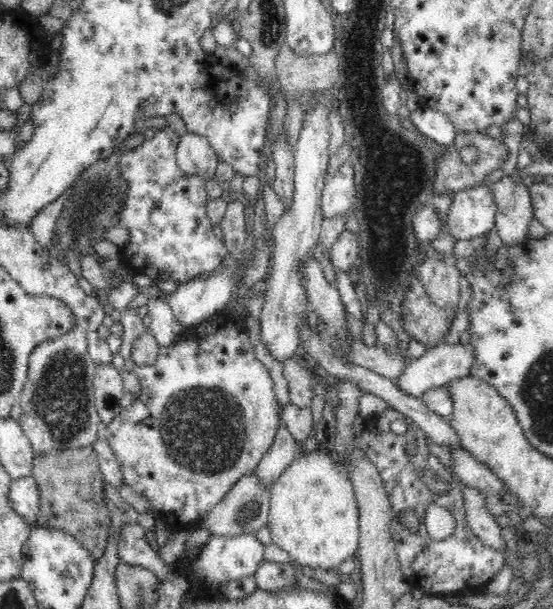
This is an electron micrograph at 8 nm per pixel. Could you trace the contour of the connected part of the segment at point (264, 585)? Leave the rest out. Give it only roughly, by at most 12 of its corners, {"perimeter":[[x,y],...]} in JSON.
{"perimeter":[[262,560],[257,587],[275,592],[297,584],[290,564]]}

